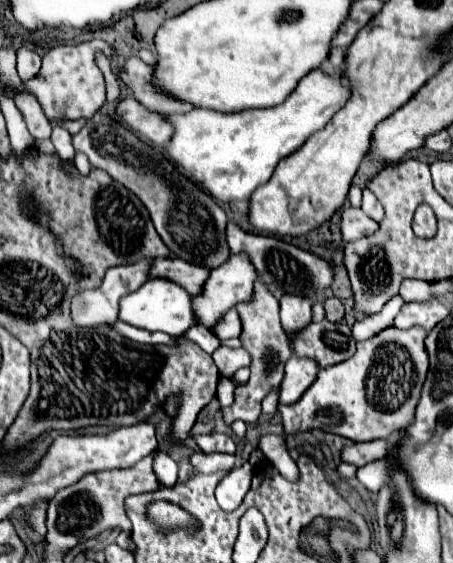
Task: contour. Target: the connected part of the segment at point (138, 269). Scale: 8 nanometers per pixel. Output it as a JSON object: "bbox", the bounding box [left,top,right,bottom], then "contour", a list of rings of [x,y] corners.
{"bbox":[71,260,151,328],"contour":[[[139,260],[135,264],[129,266],[115,266],[109,268],[101,286],[95,290],[85,290],[85,292],[77,292],[71,300],[71,320],[77,326],[89,326],[95,328],[95,324],[113,324],[117,320],[117,312],[119,312],[119,298],[127,296],[131,292],[135,292],[137,288],[141,288],[147,282],[147,270],[149,270],[151,260]]]}

